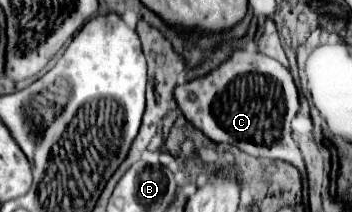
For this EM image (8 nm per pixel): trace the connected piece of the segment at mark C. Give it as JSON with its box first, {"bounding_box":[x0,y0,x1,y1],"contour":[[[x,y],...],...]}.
{"bounding_box":[173,51,305,171],"contour":[[[237,51],[233,59],[197,81],[197,93],[187,95],[187,83],[173,89],[177,107],[199,131],[217,143],[231,143],[253,157],[283,159],[305,171],[301,151],[291,139],[291,119],[299,111],[299,91],[287,67],[275,59]]]}

